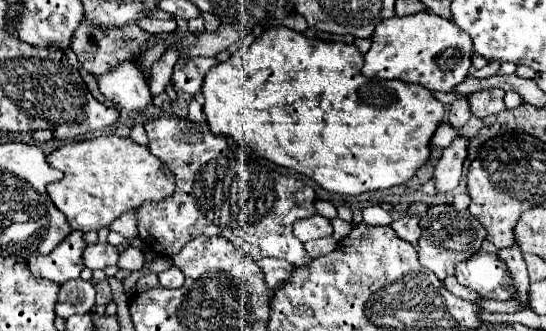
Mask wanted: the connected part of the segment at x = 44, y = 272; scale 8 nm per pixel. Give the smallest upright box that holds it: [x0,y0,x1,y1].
[28,232,86,284]

